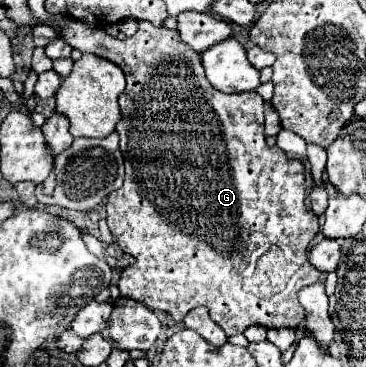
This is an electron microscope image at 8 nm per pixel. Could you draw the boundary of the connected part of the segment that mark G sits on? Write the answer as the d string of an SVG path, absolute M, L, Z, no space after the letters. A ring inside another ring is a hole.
M72 20L72 22L66 24L66 26L54 26L54 24L50 24L50 26L58 32L58 38L66 40L72 48L76 48L76 50L80 50L80 52L96 54L96 56L100 56L100 58L106 58L106 60L114 62L116 66L120 66L122 72L126 74L126 90L124 90L122 96L118 98L118 104L120 104L120 110L122 110L122 118L120 118L120 122L116 124L116 132L118 132L118 136L120 136L120 152L124 154L124 160L126 160L126 180L124 180L124 184L122 184L118 190L110 192L110 196L108 196L108 204L106 204L106 222L108 222L112 234L118 238L118 242L116 242L118 248L122 248L126 254L132 254L132 256L136 258L136 262L124 270L124 276L126 276L126 282L128 282L128 296L134 298L134 300L138 300L138 302L142 302L142 304L146 304L150 310L162 310L162 312L168 312L176 322L182 322L184 316L186 316L192 308L196 308L196 306L208 306L208 310L210 310L210 318L212 318L212 320L214 320L214 322L216 322L216 324L218 324L218 326L220 326L228 336L240 334L240 332L244 332L244 330L250 328L250 326L264 326L264 328L298 326L298 324L304 320L302 306L298 304L298 292L300 292L304 286L310 286L310 284L314 284L314 282L320 278L320 272L318 272L318 270L310 264L310 260L308 260L310 242L312 242L312 238L318 234L318 216L316 216L312 210L304 208L304 200L306 200L306 188L304 188L304 164L302 164L300 160L288 160L286 154L284 154L278 146L268 146L268 144L266 144L266 134L264 134L264 100L262 100L262 96L260 96L258 92L242 92L242 94L234 94L234 96L230 96L230 94L222 94L222 92L218 92L216 88L212 88L212 84L210 84L210 82L206 80L206 76L204 76L204 68L202 68L200 54L194 52L188 44L182 42L182 38L178 36L178 30L170 30L170 28L164 28L164 26L154 26L154 24L150 24L150 22L140 22L138 32L136 32L134 36L120 40L120 38L112 38L112 36L108 36L102 28L94 28L94 26L86 24L86 22L76 22L76 20Z

